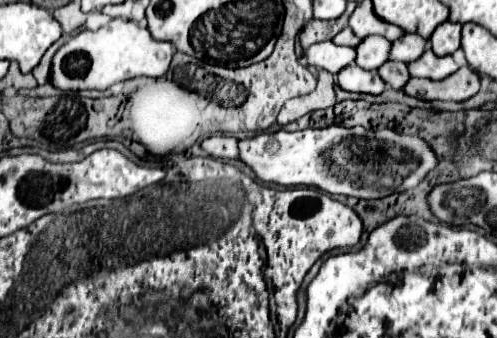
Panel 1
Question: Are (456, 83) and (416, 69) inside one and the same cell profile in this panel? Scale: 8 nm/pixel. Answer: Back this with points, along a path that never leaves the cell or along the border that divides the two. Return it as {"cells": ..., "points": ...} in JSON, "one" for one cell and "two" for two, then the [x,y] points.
{"cells":"two","points":[[412,77],[429,79],[432,81],[446,80],[449,76],[451,76],[451,74],[458,72],[460,67]]}

